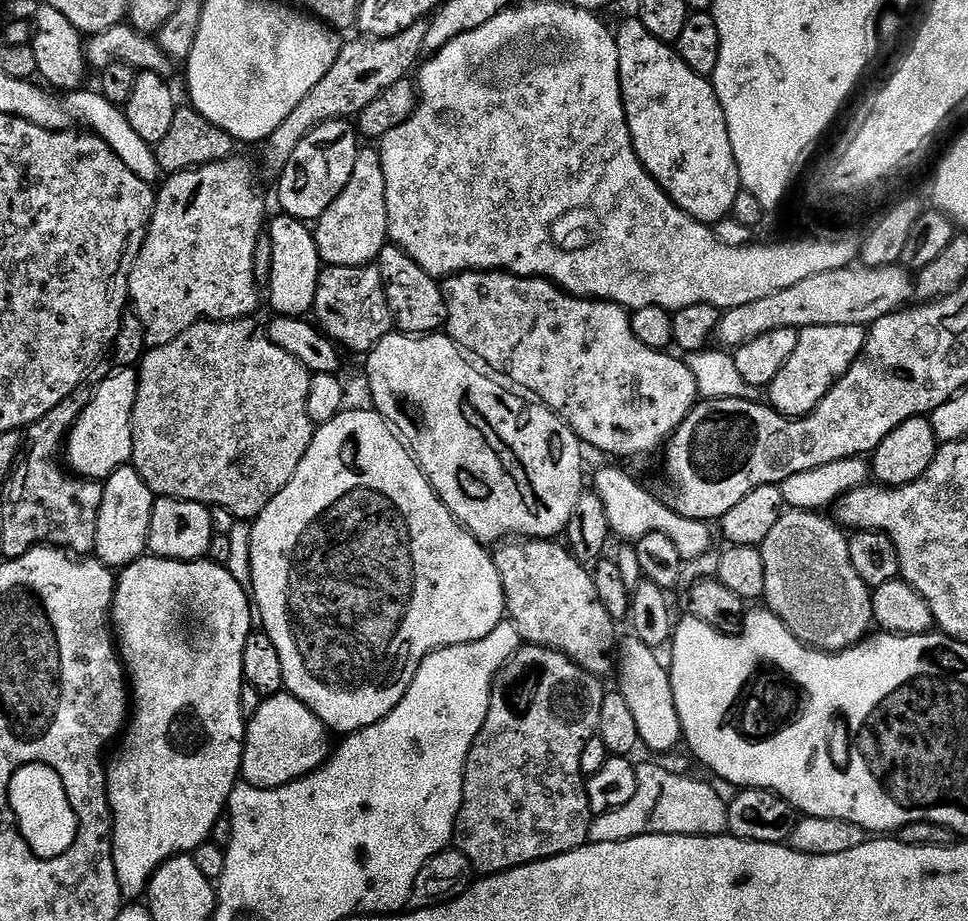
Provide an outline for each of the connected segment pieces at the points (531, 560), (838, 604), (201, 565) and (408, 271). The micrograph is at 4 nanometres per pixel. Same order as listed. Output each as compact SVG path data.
M520 538L515 542L504 542L495 549L496 569L502 578L504 606L510 623L516 627L521 641L565 652L578 666L601 678L613 675L614 661L618 656L617 621L606 614L606 606L594 590L592 573L581 564L563 543L552 538Z
M785 511L784 517L778 522L778 526L774 526L774 530L770 530L770 534L766 534L763 544L759 545L759 550L762 554L762 566L766 566L766 590L762 600L763 603L768 603L765 604L767 611L773 612L787 626L790 634L794 634L794 638L802 641L807 648L814 648L817 652L833 653L859 644L873 631L874 621L872 618L872 592L866 586L866 582L862 582L862 578L858 578L854 566L850 566L850 550L848 549L848 536L845 529L837 526L829 517L828 520L824 516L819 516L816 512Z
M145 554L119 573L116 593L112 599L111 627L118 641L120 659L130 681L130 700L134 707L126 724L126 731L119 741L120 753L107 765L108 801L112 807L112 861L118 874L121 897L140 898L148 891L148 883L160 865L173 856L190 854L199 844L205 843L214 830L214 822L225 815L228 799L241 779L240 763L244 757L244 729L246 717L242 714L242 650L246 650L246 638L254 630L254 604L249 589L234 579L223 564L214 564L207 558L198 560L167 560L161 556Z
M389 242L378 254L374 266L382 274L386 298L390 302L392 318L399 331L414 336L427 336L439 333L447 325L446 302L442 298L437 277L422 270L422 266L418 266L418 262L414 262L406 250Z

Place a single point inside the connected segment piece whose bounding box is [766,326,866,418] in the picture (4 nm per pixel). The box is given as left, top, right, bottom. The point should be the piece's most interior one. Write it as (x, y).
(824, 355)

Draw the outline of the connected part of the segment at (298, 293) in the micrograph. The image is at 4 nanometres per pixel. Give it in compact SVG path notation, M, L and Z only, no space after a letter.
M283 214L277 216L266 232L274 246L274 270L270 270L270 282L266 285L266 300L272 303L271 311L275 315L304 318L316 307L316 291L322 267L316 238L313 229L305 221Z

